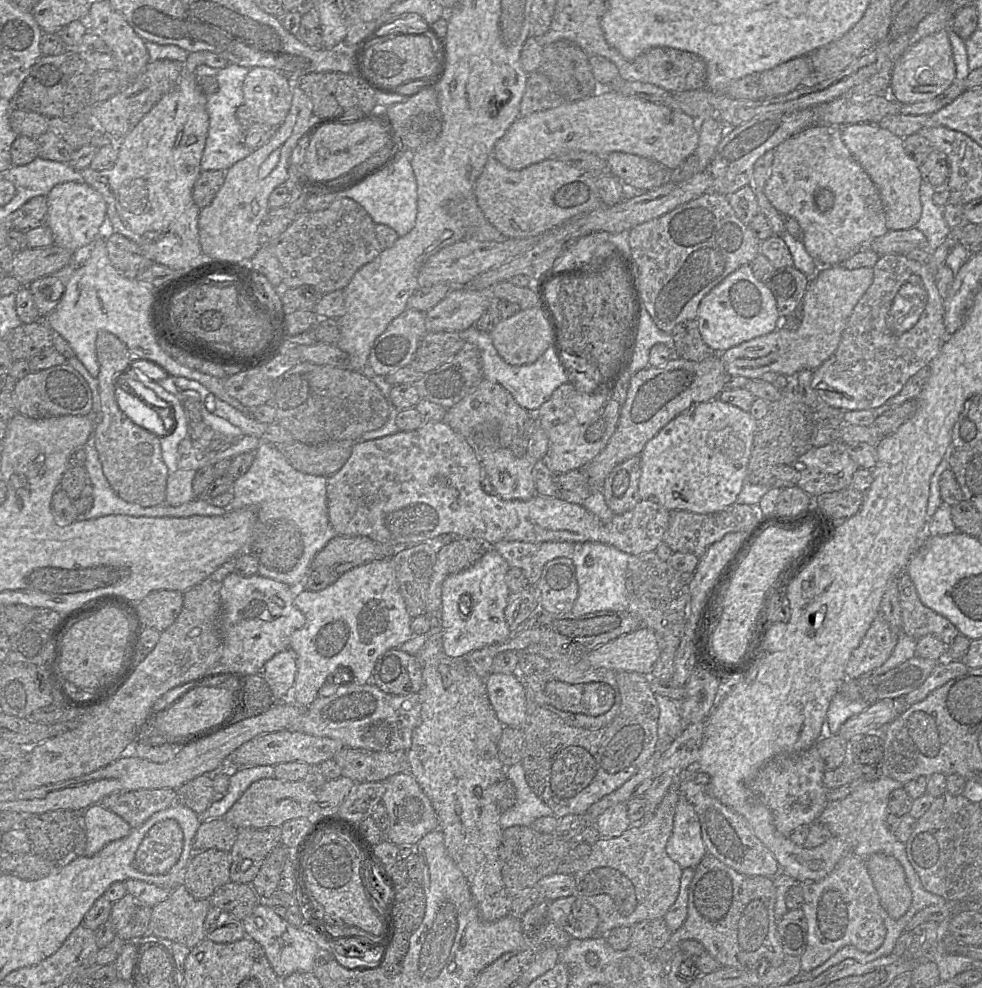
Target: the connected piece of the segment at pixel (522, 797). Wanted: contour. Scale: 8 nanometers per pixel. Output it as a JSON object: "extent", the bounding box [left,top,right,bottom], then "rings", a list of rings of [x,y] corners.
{"extent":[500,763,554,830],"rings":[[[522,763],[506,769],[506,777],[512,782],[516,792],[515,804],[501,813],[500,827],[505,830],[512,826],[527,826],[543,816],[554,816],[551,808],[529,787]]]}

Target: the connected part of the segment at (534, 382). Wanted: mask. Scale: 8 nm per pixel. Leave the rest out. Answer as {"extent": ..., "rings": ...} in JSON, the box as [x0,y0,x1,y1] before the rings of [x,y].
{"extent":[457,326,569,413],"rings":[[[475,326],[457,333],[460,334],[466,346],[474,346],[478,349],[483,378],[492,383],[501,385],[512,395],[519,406],[531,413],[536,413],[559,386],[569,381],[553,342],[534,363],[513,366],[506,363],[499,356],[489,333],[479,331]]]}

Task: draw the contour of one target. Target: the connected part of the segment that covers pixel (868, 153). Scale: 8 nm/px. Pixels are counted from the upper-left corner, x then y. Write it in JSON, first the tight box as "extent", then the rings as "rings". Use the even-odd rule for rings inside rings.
{"extent":[842,123,921,230],"rings":[[[856,123],[842,127],[842,141],[878,189],[888,230],[913,228],[921,217],[920,170],[903,147],[903,138],[873,123]]]}

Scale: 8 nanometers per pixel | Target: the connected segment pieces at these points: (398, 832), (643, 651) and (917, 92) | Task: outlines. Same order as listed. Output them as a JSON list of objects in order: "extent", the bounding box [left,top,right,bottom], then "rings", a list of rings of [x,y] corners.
[{"extent":[381,771,439,846],"rings":[[[409,771],[392,775],[382,782],[385,793],[381,802],[389,816],[387,840],[396,846],[416,845],[427,833],[439,829],[439,820],[430,800]]]},{"extent":[588,628,660,676],"rings":[[[641,628],[591,650],[588,659],[596,668],[650,676],[659,655],[660,647],[655,633],[649,628]]]},{"extent":[889,30,956,104],"rings":[[[948,30],[928,35],[909,47],[896,61],[892,70],[889,95],[900,104],[929,101],[947,90],[956,78]]]}]

